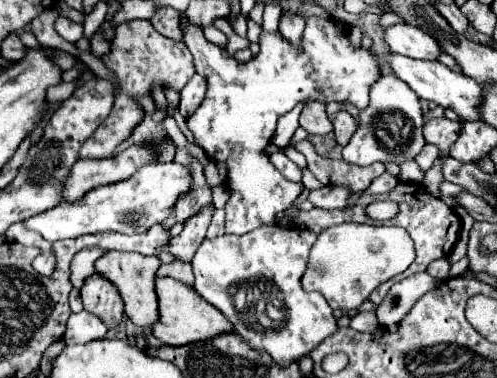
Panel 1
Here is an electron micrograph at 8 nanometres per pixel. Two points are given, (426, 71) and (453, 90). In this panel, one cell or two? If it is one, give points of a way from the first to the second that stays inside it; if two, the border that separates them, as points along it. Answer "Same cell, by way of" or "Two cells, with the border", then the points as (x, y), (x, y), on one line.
Same cell, by way of (446, 87)

